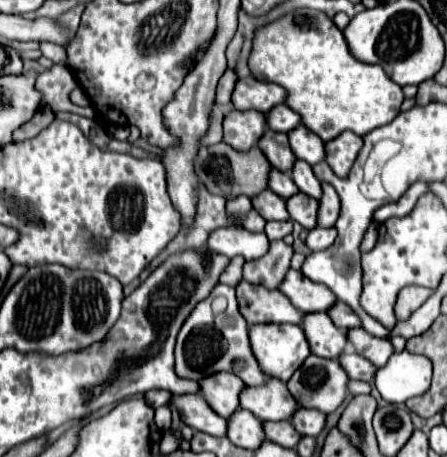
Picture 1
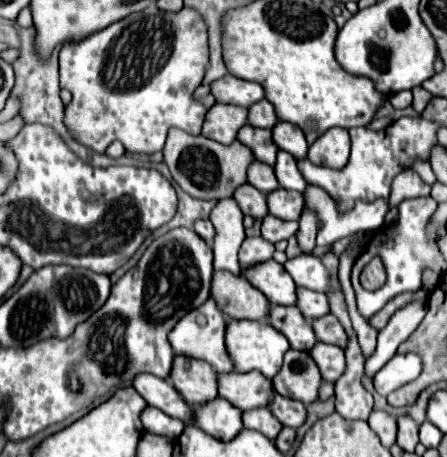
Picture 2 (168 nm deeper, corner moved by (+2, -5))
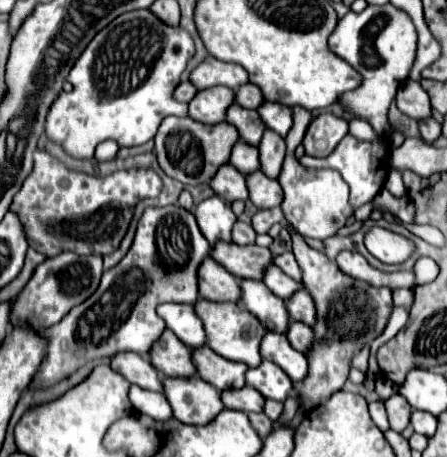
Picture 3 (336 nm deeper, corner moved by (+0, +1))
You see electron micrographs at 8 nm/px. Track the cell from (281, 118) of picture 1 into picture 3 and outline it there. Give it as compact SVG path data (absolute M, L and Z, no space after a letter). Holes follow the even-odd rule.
M247 82L245 86L239 86L239 88L235 90L235 94L237 94L237 104L243 106L243 108L257 110L257 106L263 102L261 90L259 90L255 84L251 84L251 82Z

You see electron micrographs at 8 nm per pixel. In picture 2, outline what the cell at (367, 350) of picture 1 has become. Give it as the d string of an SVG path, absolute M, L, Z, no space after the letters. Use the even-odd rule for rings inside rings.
M327 314L327 316L319 318L319 320L313 320L313 330L315 330L315 336L321 342L347 348L347 332L333 314Z

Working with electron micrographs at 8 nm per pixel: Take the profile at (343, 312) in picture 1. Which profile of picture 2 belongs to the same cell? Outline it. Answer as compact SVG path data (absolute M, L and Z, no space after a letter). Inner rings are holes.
M299 288L297 308L303 312L303 316L307 316L307 320L315 320L315 318L327 316L331 312L327 294L323 296L321 292L311 292L307 288Z

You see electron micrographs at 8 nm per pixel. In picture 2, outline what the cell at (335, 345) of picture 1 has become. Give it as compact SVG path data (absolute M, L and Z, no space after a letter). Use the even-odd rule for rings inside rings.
M271 306L269 322L275 326L291 344L291 348L301 352L311 352L319 342L311 328L311 322L295 306Z

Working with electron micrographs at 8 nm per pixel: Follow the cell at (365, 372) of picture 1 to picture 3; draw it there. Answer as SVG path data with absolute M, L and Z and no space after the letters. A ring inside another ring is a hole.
M295 320L289 322L289 334L287 334L287 338L293 344L293 348L299 350L299 352L307 352L311 348L311 344L313 344L313 332L311 332L311 328L305 326L305 324L301 324L301 322L295 322Z

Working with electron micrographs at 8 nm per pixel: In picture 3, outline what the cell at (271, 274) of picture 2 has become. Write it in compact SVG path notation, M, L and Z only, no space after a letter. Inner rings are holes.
M215 242L211 246L211 258L233 276L253 280L261 280L263 268L273 262L269 248L261 248L257 244L237 246L235 242Z

